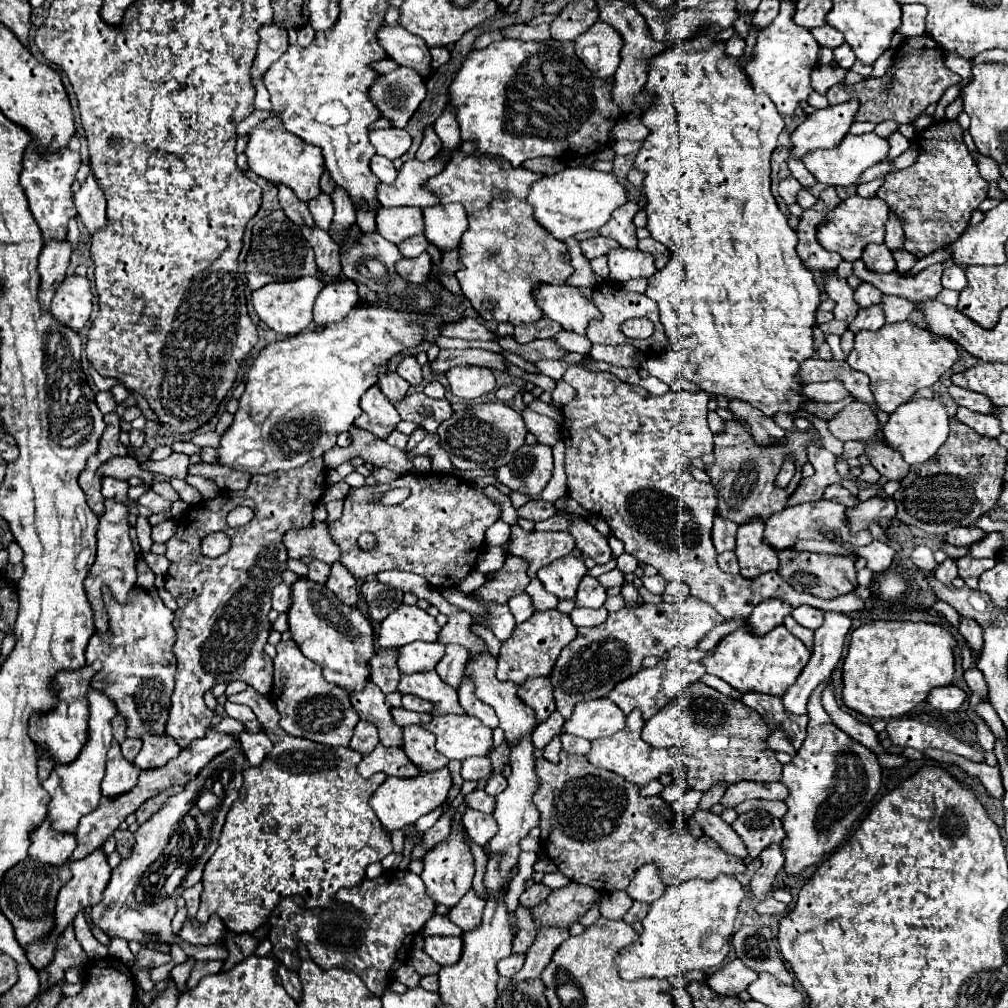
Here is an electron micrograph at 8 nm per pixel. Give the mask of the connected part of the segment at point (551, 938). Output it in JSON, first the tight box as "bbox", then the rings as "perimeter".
{"bbox":[512,927,570,983],"perimeter":[[[550,927],[550,929],[540,929],[536,935],[534,945],[530,947],[530,951],[526,953],[526,963],[524,967],[512,977],[512,983],[516,981],[526,981],[526,979],[538,979],[540,973],[544,971],[544,967],[548,965],[548,961],[552,959],[552,953],[558,949],[558,945],[562,941],[566,941],[570,937],[568,929],[558,929],[558,927]]]}

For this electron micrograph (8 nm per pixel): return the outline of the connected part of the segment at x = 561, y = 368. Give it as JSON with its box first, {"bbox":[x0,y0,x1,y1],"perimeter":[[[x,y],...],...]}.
{"bbox":[536,359,570,381],"perimeter":[[[546,359],[546,361],[538,361],[536,367],[540,369],[540,373],[548,375],[550,379],[560,381],[562,375],[564,375],[564,371],[570,367],[570,363],[566,363],[566,361],[550,361],[550,359]]]}

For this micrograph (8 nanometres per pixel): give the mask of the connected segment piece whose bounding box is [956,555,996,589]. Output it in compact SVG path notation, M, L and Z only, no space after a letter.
M966 555L966 557L958 559L956 565L958 565L958 575L966 581L966 585L972 587L972 589L976 589L980 575L984 571L992 569L996 565L996 559L974 559L974 557Z

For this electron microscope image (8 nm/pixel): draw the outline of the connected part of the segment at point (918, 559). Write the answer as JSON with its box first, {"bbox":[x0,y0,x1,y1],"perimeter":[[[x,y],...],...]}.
{"bbox":[912,547,938,571],"perimeter":[[[916,547],[912,553],[912,561],[922,571],[932,571],[938,565],[934,559],[934,551],[930,547]]]}

